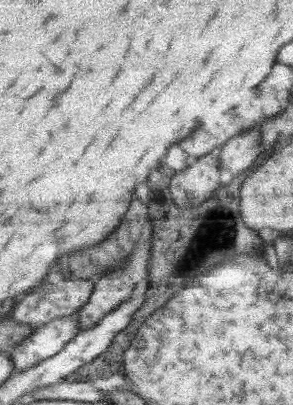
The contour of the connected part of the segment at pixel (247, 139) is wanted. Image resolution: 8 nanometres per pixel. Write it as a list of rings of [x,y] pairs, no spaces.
[[[257,126],[250,127],[237,136],[226,139],[219,147],[220,169],[227,169],[231,177],[245,171],[261,155],[260,133]]]

